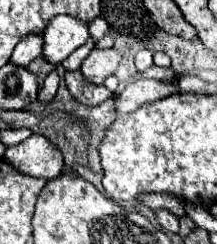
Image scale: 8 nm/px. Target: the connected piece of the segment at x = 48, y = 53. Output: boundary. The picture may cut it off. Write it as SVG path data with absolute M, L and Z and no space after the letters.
M57 16L43 32L43 58L51 64L61 64L73 50L83 46L89 38L87 24L71 18Z

